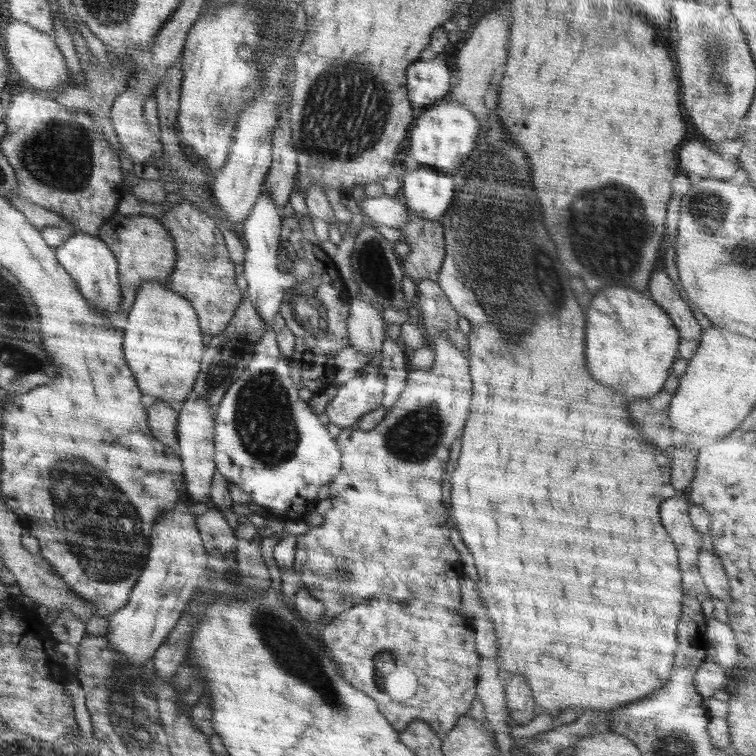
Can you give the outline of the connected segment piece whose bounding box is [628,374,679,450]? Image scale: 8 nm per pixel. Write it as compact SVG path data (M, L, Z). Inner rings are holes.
M670 374L660 392L646 398L636 398L628 410L632 412L636 428L646 436L646 440L650 440L650 444L660 450L673 446L668 409L678 387L679 377Z

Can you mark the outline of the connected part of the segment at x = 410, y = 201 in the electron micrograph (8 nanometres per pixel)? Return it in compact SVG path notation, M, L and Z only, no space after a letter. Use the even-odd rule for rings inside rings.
M420 166L420 170L405 171L400 182L399 194L405 198L408 209L419 217L438 221L450 208L454 196L454 180L450 174Z

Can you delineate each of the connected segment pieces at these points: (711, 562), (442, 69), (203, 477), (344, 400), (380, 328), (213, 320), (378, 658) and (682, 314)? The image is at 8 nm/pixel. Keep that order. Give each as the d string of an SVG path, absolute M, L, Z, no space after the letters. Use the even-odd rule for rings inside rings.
M702 549L698 553L697 567L711 596L721 600L728 610L733 600L729 580L719 556L714 551Z
M443 56L438 60L418 60L406 70L408 98L414 108L428 107L446 99L450 88L450 69Z
M206 397L188 398L179 408L176 436L179 440L179 457L183 467L183 478L186 481L186 490L194 502L208 503L210 500L210 485L212 476L216 472L214 455L214 424L215 416L212 416L210 404Z
M363 366L357 375L338 386L337 394L325 409L330 423L342 429L354 428L364 413L382 405L385 376L380 366L366 369Z
M362 295L350 298L347 331L349 346L374 357L381 352L385 340L385 324L380 311L370 305L370 300Z
M164 202L163 205L168 211L156 219L172 235L177 250L175 270L164 285L186 297L196 311L201 330L204 328L206 334L216 336L227 327L243 299L236 285L234 263L228 255L222 232L214 219L188 202L181 205Z
M378 596L337 614L323 629L324 642L338 662L338 670L346 682L376 700L378 710L392 724L394 730L406 728L412 721L424 721L437 732L440 740L454 728L457 720L468 714L474 698L480 670L480 658L474 648L471 620L458 616L450 608L422 600L394 600L392 596Z
M661 262L650 277L648 295L667 312L678 329L678 357L689 359L694 356L704 330L694 316L691 302L682 298Z

